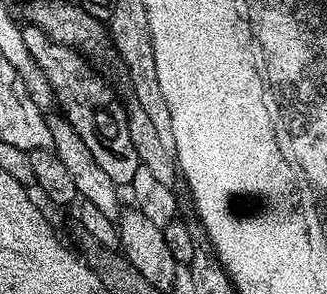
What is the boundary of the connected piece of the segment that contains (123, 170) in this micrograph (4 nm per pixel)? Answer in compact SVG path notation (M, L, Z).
M25 24L21 33L39 70L43 70L43 74L47 74L47 82L51 82L56 107L65 120L71 122L75 134L79 134L79 138L83 138L83 143L91 149L95 162L99 162L99 166L117 185L132 185L135 170L143 165L135 150L135 142L131 140L129 115L125 113L122 97L117 97L116 90L99 73L89 69L90 61L71 46L55 42L34 24Z

